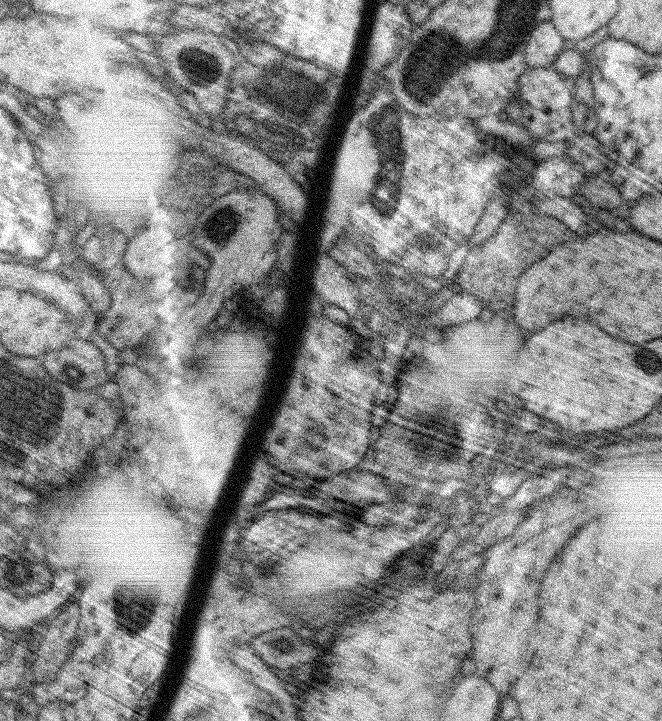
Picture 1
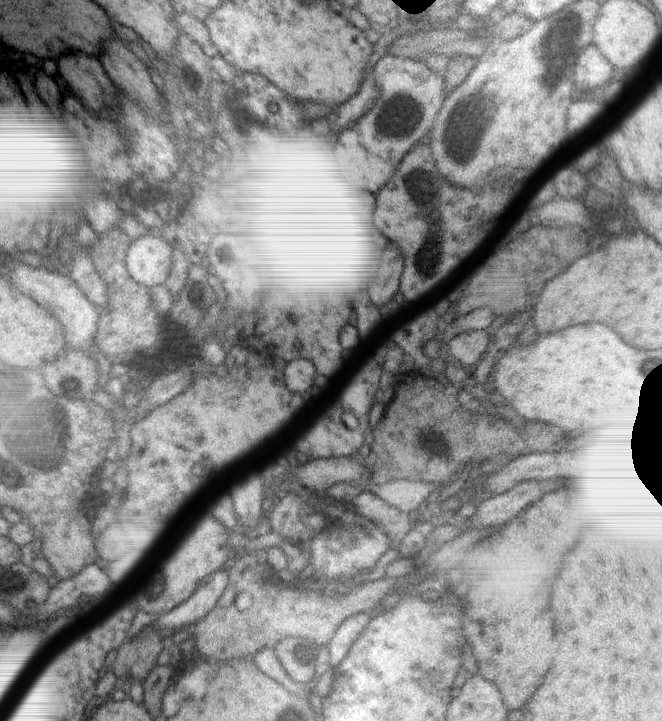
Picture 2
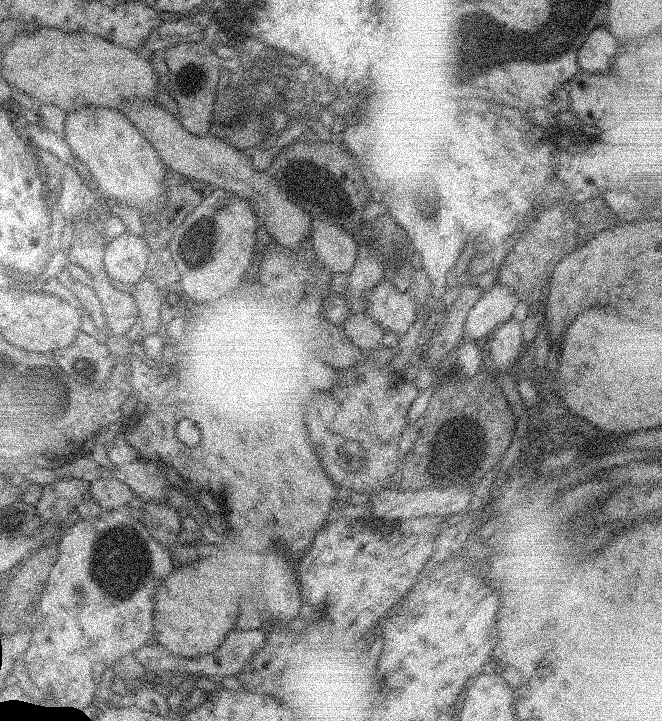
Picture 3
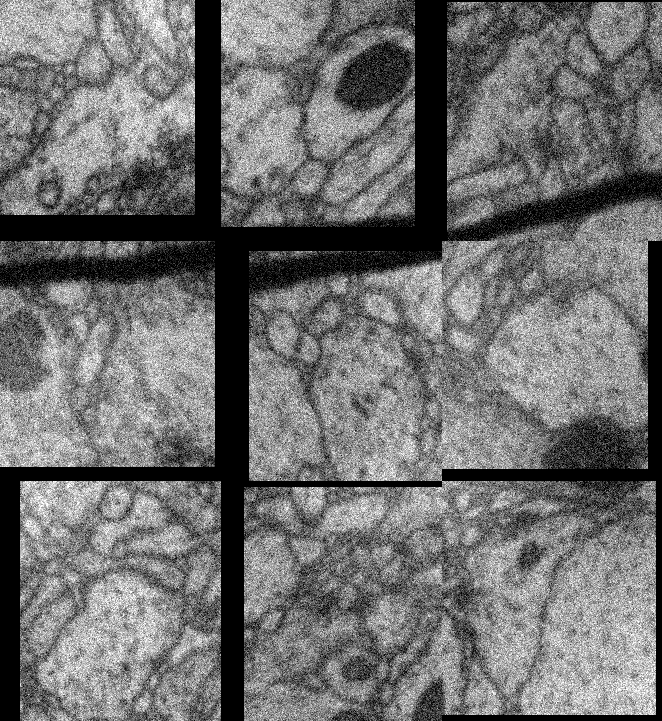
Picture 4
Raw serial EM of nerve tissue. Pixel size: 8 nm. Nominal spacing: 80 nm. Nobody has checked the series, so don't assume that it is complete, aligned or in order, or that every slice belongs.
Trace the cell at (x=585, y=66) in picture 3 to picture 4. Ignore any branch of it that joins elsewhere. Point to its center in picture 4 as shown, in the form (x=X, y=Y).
(x=582, y=56)

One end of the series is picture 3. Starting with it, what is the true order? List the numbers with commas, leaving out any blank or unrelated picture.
3, 1, 2, 4

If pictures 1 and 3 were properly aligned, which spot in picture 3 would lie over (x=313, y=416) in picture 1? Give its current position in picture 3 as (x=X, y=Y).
(x=352, y=435)

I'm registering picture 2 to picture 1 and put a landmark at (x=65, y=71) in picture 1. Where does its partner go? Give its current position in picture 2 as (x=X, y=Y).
(x=72, y=39)

